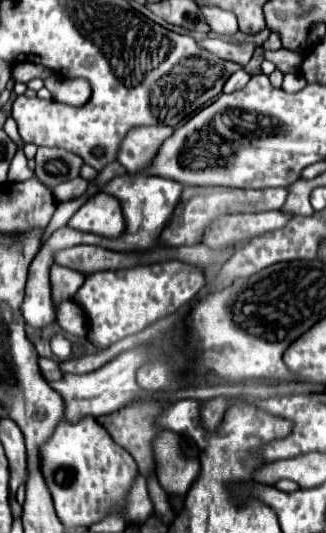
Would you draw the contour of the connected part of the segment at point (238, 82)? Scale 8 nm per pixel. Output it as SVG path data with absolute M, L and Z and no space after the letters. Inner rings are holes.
M239 69L239 73L233 73L233 75L227 79L227 83L223 85L223 93L233 93L235 89L243 89L249 79L251 79L251 75L245 73L243 69Z

